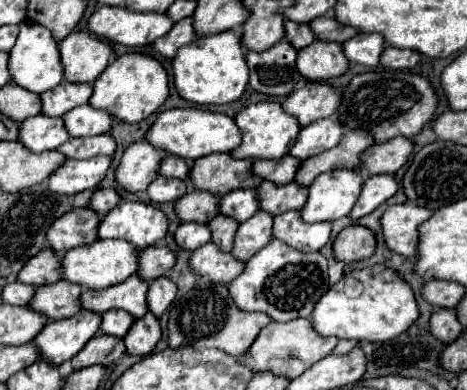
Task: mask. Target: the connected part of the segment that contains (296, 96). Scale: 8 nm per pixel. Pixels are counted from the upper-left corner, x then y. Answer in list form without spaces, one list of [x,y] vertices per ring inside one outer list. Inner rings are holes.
[[[307,82],[301,88],[293,90],[281,102],[281,106],[287,114],[297,118],[301,128],[305,128],[319,118],[329,118],[333,110],[337,110],[337,98],[341,98],[341,94],[335,92],[329,84]]]

